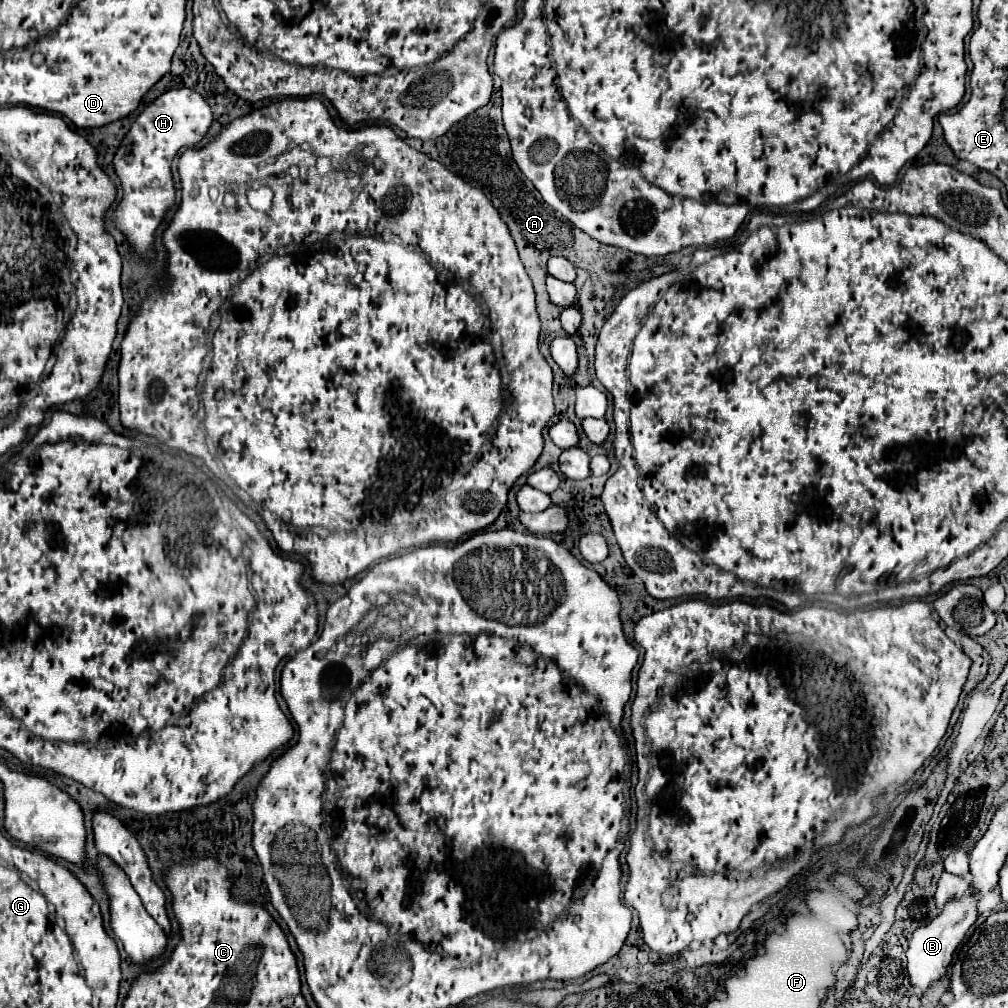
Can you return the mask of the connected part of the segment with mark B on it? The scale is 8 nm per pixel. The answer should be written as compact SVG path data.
M964 894L964 898L956 902L948 902L942 912L926 926L920 926L912 938L908 948L908 976L910 976L910 996L920 998L934 982L946 976L946 970L954 958L954 952L962 944L968 928L976 922L978 910L976 910L978 898L972 898L972 894Z

